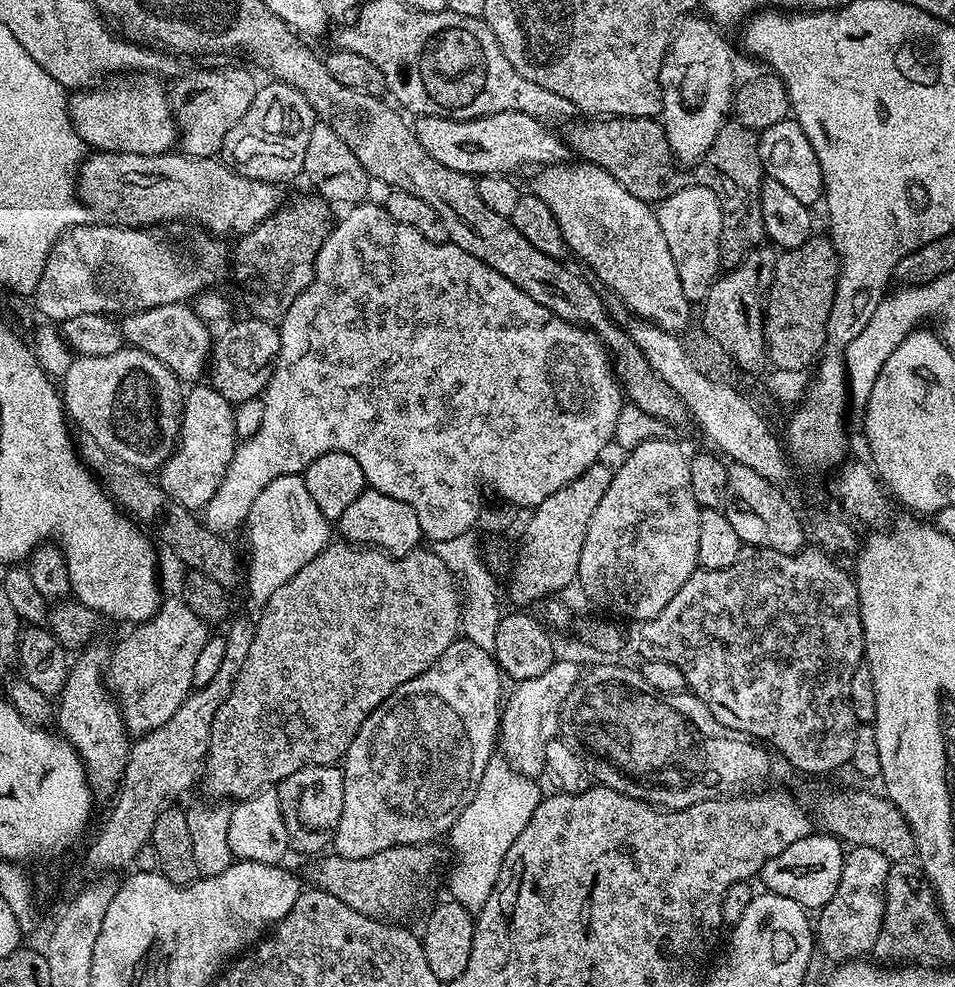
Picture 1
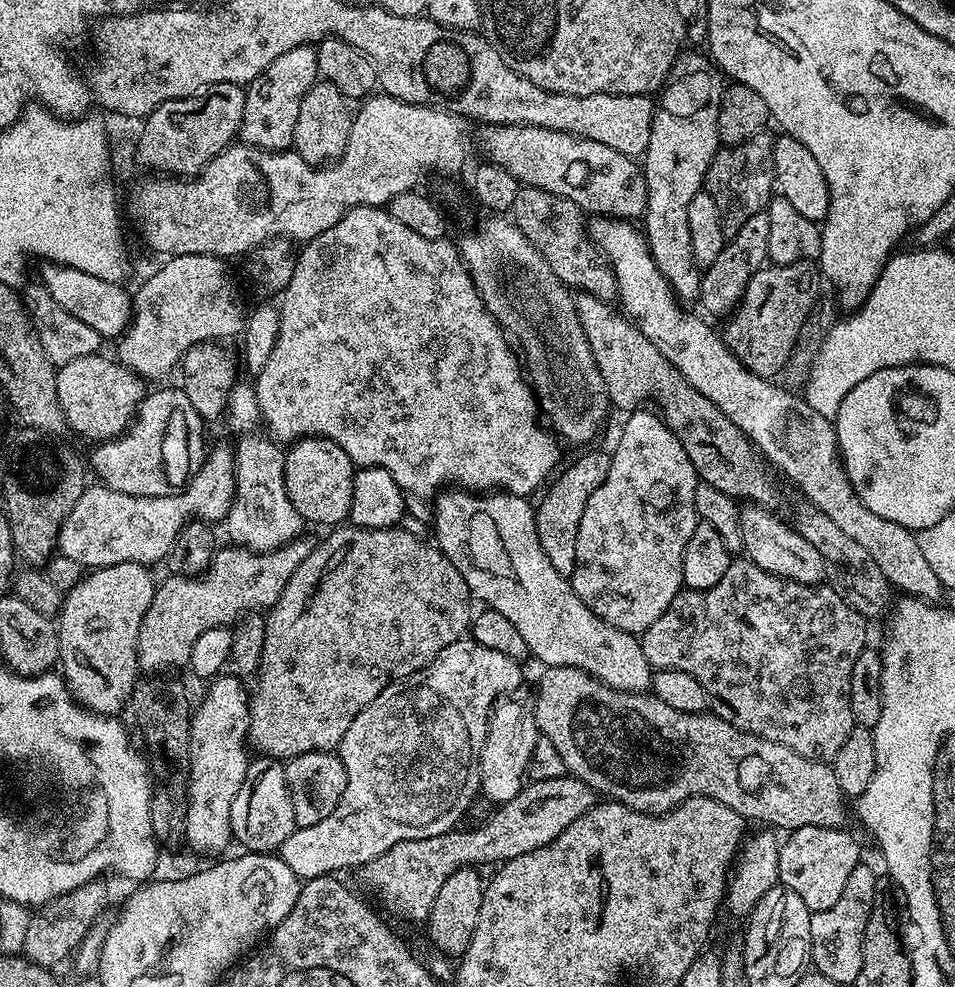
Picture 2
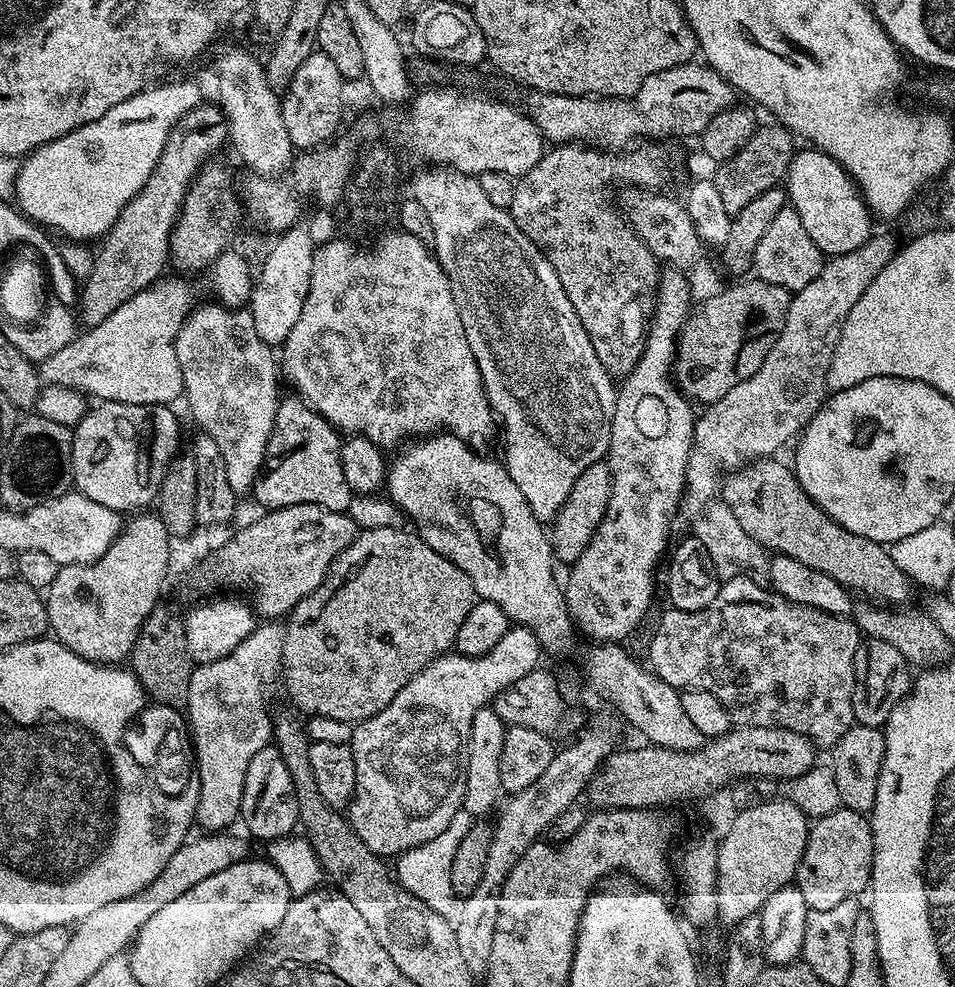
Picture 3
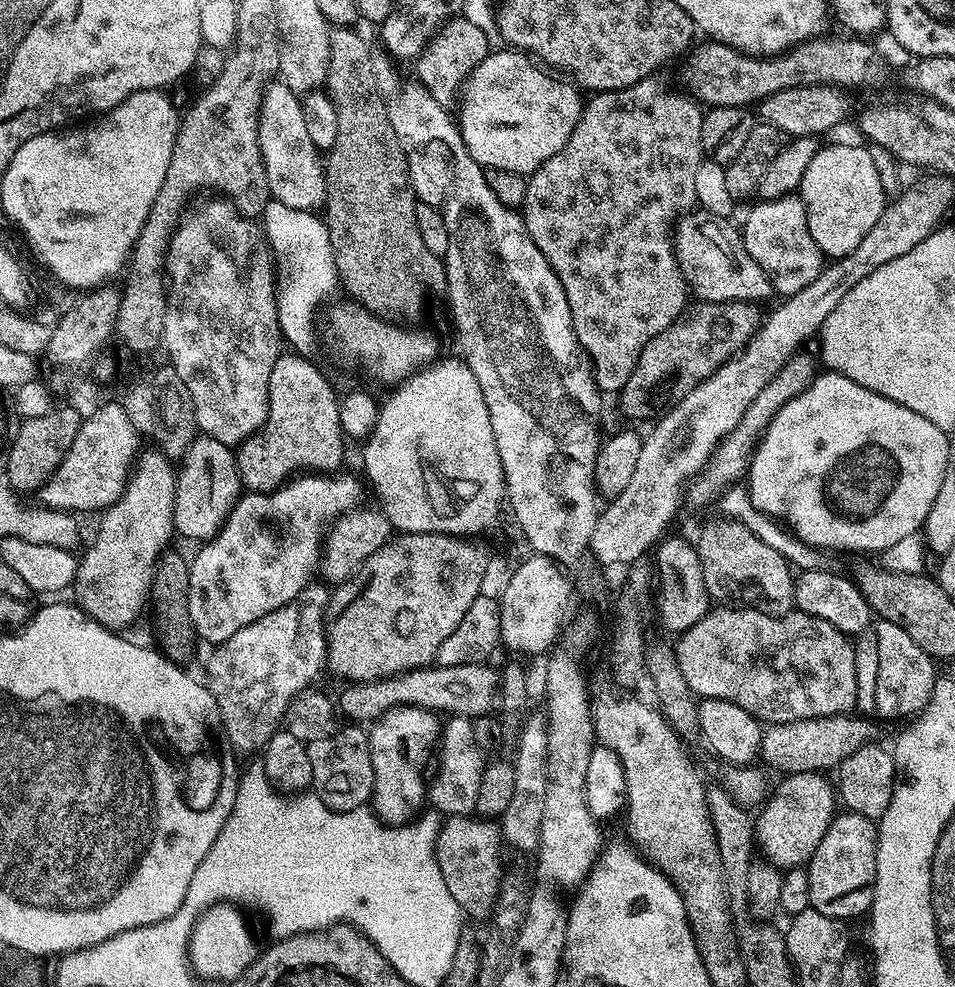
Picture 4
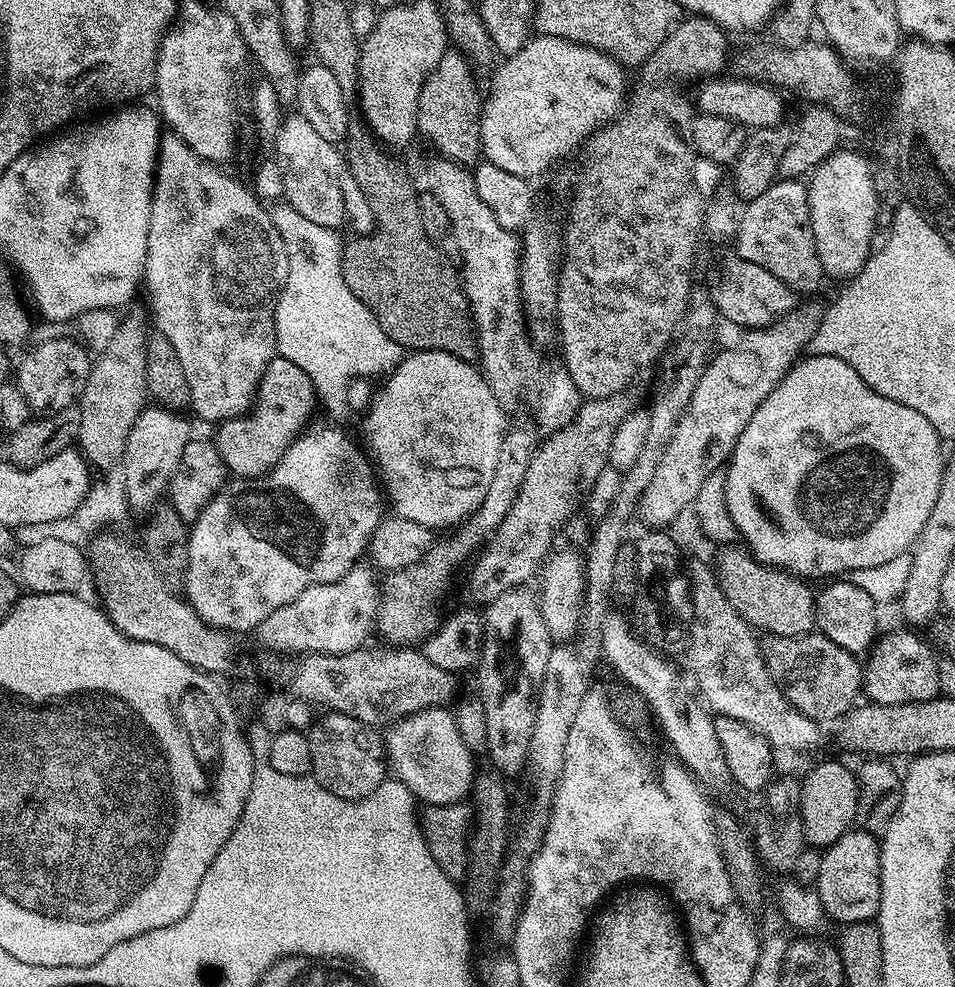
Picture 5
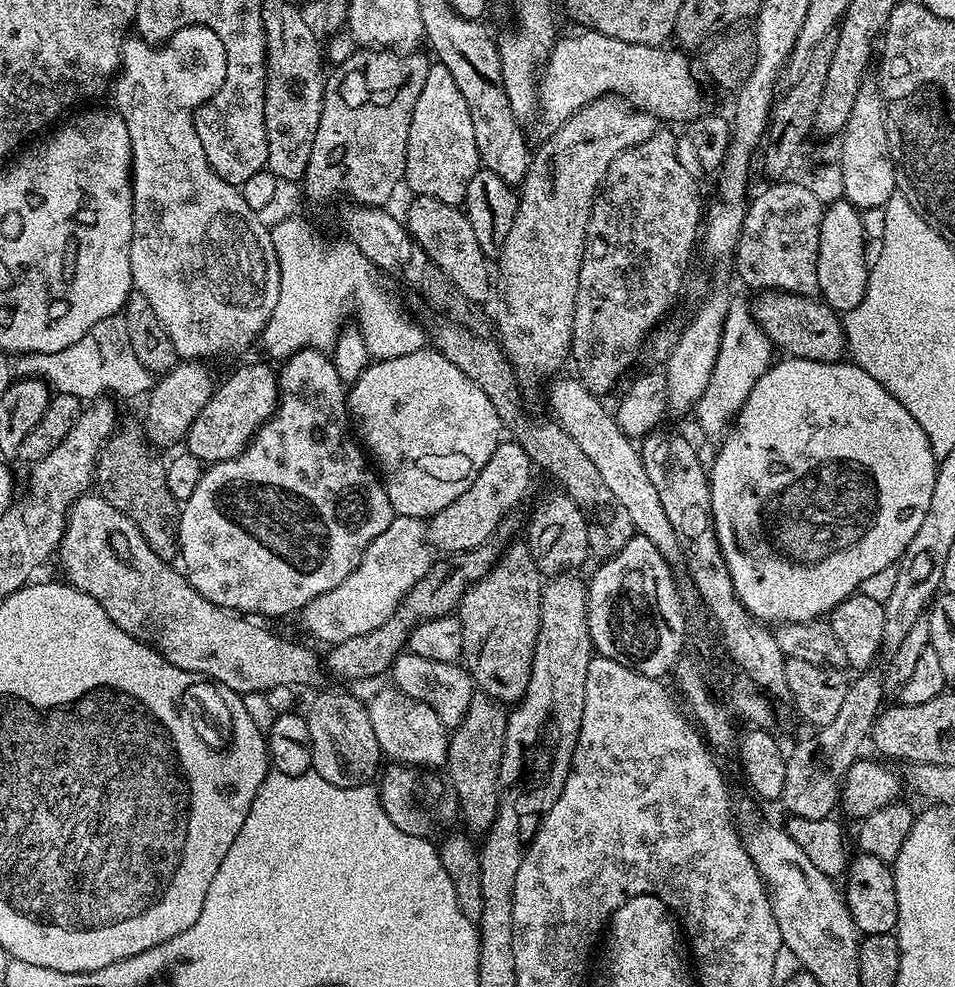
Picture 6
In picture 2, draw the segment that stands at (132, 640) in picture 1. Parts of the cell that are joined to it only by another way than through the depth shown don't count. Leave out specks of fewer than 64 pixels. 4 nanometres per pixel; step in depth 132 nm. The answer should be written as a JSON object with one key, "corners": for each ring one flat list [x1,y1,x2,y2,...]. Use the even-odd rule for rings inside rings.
{"corners":[[297,538,269,552,254,552,243,546,217,547,208,569,199,576,178,576,168,574,168,577,157,583,156,593,146,610,146,618,142,618,138,630,138,646,136,653,140,659,140,667,148,674,168,674,171,668,184,668,190,658,190,650,194,642,198,642,198,634,214,628,235,625,241,616,255,613,257,610,267,610,276,603,286,582,290,582,290,574,298,570,298,566,312,553,313,541]]}

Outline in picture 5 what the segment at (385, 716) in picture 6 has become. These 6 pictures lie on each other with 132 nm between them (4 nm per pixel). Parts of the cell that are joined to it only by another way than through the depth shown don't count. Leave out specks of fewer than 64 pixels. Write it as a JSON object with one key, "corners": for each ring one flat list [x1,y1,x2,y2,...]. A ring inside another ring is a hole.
{"corners":[[444,706,424,708,391,725,386,732,386,759,395,779,401,780,424,806,467,801,478,775,474,754,458,734,455,715]]}

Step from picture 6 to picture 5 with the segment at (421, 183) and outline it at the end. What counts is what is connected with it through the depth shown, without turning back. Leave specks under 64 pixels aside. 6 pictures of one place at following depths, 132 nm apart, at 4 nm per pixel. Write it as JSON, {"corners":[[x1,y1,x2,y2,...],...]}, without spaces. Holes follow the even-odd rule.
{"corners":[[449,50,434,66,434,70,422,85,422,94,418,94,416,126,419,135,425,136,439,155,456,164,472,166,481,159,480,151,480,110,481,93,476,93,476,80,472,77,473,65,467,56,459,50]]}

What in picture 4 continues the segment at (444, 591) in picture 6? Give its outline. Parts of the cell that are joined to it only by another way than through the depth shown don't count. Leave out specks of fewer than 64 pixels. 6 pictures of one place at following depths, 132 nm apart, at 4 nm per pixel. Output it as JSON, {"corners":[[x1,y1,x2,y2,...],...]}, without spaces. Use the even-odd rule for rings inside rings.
{"corners":[[750,300,696,302,685,307,684,313,671,326,662,330,662,334,650,338,650,342,646,342,638,358,638,366,634,366,634,374,630,374,626,386,618,394,621,410,636,420,649,420,649,422,664,415,667,409,672,409,676,403,686,398,703,380,710,379,728,360,743,352,761,328,760,308,759,303]]}

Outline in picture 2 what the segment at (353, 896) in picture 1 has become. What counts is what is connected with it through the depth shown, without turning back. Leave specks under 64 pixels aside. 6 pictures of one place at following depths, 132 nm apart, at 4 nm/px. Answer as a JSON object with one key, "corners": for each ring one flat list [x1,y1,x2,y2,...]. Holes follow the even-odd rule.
{"corners":[[565,774,558,778,533,780,525,783,520,792,514,794,514,798,499,805,495,809,496,813,481,828,476,828,473,832,453,830,430,838,403,840,390,846,390,850,386,850,386,854,378,854,378,858,363,865,359,869,358,875,360,875,361,882,374,895,381,896,394,911,424,922,427,921,430,910,434,906,434,898,438,898,438,890,442,890,446,878,450,878,450,874,454,874,454,870,469,866,481,866,480,864,496,866,505,860,513,860,522,854,530,854,534,849,554,842,554,838,558,838,558,834,562,834,562,830,566,830,566,826,570,826,570,822,574,822,582,814,586,814,596,803,598,803,598,793,589,784,579,780,577,776]]}

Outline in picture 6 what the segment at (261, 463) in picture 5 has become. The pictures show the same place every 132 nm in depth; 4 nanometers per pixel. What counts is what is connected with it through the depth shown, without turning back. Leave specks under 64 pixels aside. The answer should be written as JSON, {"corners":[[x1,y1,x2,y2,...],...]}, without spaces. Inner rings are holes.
{"corners":[[271,363,266,364,244,364,237,372,228,376,224,385,213,391,212,397,202,406,202,414,194,418,186,437,186,451,194,458,198,458,205,465,211,466,221,460,234,458,239,452,247,448,252,437,276,415,276,405,280,402,280,389,278,387,278,376,272,372]]}

